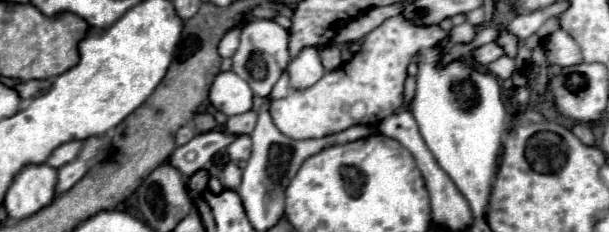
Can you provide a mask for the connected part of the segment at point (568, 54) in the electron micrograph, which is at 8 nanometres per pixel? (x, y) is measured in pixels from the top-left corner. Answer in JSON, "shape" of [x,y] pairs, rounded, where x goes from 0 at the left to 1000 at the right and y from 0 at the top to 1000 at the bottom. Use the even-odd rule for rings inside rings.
{"shape":[[[923,125],[910,134],[906,151],[900,151],[893,168],[893,220],[897,220],[900,263],[913,272],[920,289],[946,280],[949,263],[956,263],[956,237],[952,237],[946,177]]]}

